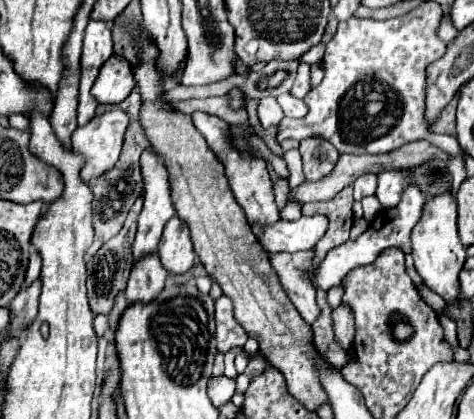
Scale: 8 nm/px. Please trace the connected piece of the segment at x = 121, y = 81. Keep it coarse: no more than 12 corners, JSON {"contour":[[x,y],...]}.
{"contour":[[114,54],[92,86],[100,104],[120,104],[134,80],[130,62]]}

